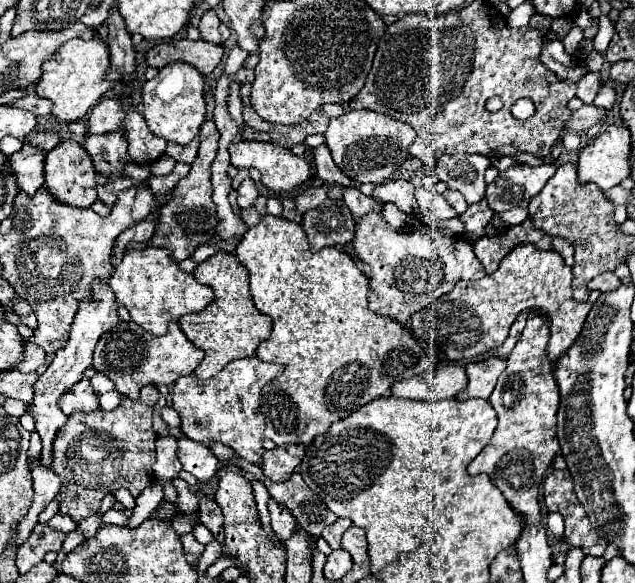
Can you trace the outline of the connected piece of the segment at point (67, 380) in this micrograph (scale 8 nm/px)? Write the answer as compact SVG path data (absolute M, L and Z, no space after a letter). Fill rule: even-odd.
M93 282L93 296L89 302L83 302L79 306L79 312L73 320L71 332L69 332L69 340L67 344L55 354L55 360L51 362L51 366L45 370L43 376L39 376L39 380L35 382L35 396L33 402L29 406L33 418L35 418L35 430L39 432L41 440L43 440L43 450L41 450L41 458L43 464L49 466L51 464L51 446L53 446L53 438L57 434L57 430L67 422L67 416L61 412L59 408L59 400L61 396L77 384L77 380L83 376L85 368L91 366L91 358L93 358L93 350L99 342L99 338L111 330L115 324L119 322L117 318L117 306L115 306L115 294L113 290L107 286L107 282Z

